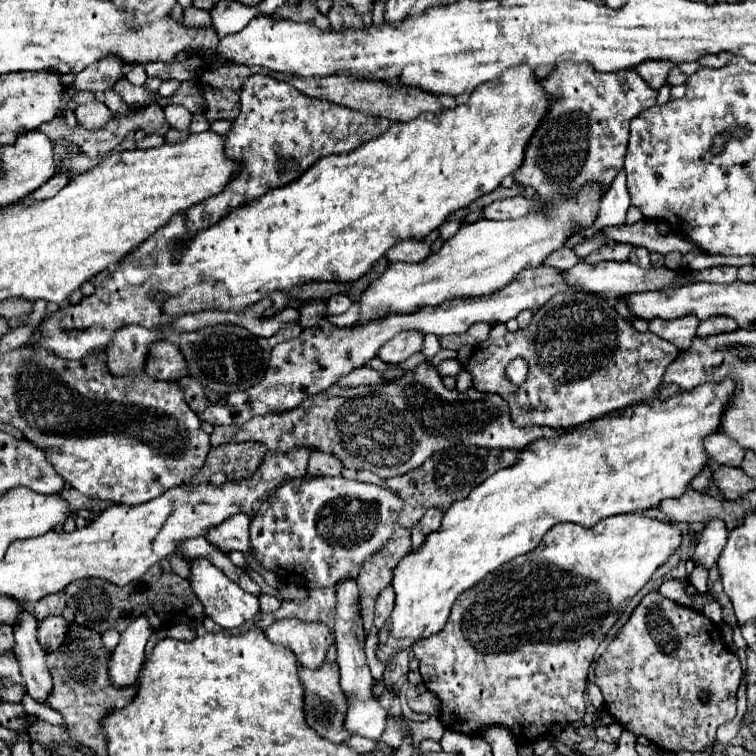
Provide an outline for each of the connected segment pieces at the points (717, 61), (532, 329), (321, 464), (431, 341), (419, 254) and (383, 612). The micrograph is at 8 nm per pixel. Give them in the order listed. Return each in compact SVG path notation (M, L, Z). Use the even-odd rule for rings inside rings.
M719 53L719 55L713 55L713 57L699 57L699 59L697 59L697 63L699 63L701 67L719 69L719 67L723 67L729 59L731 59L731 57L729 57L729 53Z
M575 291L575 293L559 293L559 295L555 295L553 299L549 299L543 307L539 307L539 309L535 311L535 315L533 315L533 319L531 319L531 323L529 323L527 329L519 329L519 331L515 331L515 333L509 333L507 327L505 327L503 323L493 325L493 327L491 327L491 333L489 333L489 337L487 337L487 341L481 343L481 345L475 349L475 353L473 353L473 357L467 361L465 369L473 375L473 387L475 387L477 391L483 391L483 393L499 393L501 397L505 397L505 401L509 401L513 421L521 421L521 425L577 427L577 425L581 425L581 423L589 423L589 421L593 421L593 419L597 419L597 417L603 417L603 415L607 415L607 413L611 413L611 411L623 409L625 405L639 403L639 401L651 397L651 395L657 391L657 387L661 385L661 377L663 377L665 369L667 369L677 357L679 357L679 349L677 349L673 343L669 343L667 339L657 337L657 335L651 333L651 331L639 333L637 329L633 329L633 325L627 323L627 321L607 303L605 297L595 295L595 293ZM515 357L523 357L523 359L529 363L529 377L527 377L527 381L525 381L523 385L519 385L519 387L515 387L513 383L509 383L509 381L505 379L505 367L507 367L507 363L509 363L511 359L515 359Z
M311 451L307 475L339 475L341 473L341 461L337 457L327 455L323 451Z
M427 335L425 341L423 341L423 355L425 355L427 359L431 359L439 349L441 349L441 347L439 347L437 337L435 337L435 335Z
M405 239L397 243L393 249L387 251L389 261L405 261L405 263L419 263L431 253L431 247L427 241L417 239Z
M391 587L383 589L381 595L377 597L377 605L375 605L375 627L377 629L389 619L389 613L393 609L393 601L395 601L395 593Z

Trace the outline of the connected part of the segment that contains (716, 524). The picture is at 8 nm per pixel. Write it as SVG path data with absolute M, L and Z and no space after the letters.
M721 519L707 521L705 529L699 535L699 543L697 543L693 561L705 565L707 569L713 567L717 563L719 553L723 551L725 543L727 543L727 535L729 535L729 531L725 529L725 523Z

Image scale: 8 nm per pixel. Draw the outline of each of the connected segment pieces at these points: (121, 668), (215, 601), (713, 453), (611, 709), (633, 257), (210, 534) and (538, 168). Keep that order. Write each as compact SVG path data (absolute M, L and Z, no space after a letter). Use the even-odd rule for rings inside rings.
M137 617L121 633L121 641L113 649L113 655L109 661L109 677L115 685L125 687L137 681L141 663L145 659L145 645L151 633L153 629L147 617Z
M197 557L189 563L189 585L193 595L203 605L203 613L213 619L223 629L233 629L253 619L259 613L259 601L255 595L245 593L233 581L229 581L217 567L213 567L205 557Z
M713 433L711 437L703 439L703 447L705 453L709 455L713 465L727 465L727 467L739 467L743 461L743 453L745 449L739 447L733 439L721 435L721 433Z
M651 591L641 599L595 665L595 683L605 699L603 709L615 723L637 737L647 737L653 745L671 753L699 751L713 745L717 727L731 721L737 713L737 687L741 675L741 661L725 645L719 625L707 619L701 611L683 607L663 597L659 591ZM703 693L709 693L707 701L701 699Z
M635 247L635 249L633 249L633 253L629 255L629 261L631 261L631 263L635 263L637 267L641 267L641 269L651 267L649 251L647 251L647 249L643 249L643 247Z
M245 513L225 519L221 525L211 527L205 535L223 553L249 551L249 517Z
M557 65L557 71L543 79L541 85L553 95L551 113L547 113L543 125L539 125L529 141L525 161L515 171L515 181L523 187L537 189L543 201L549 201L553 193L573 193L573 189L581 189L585 181L601 181L607 189L623 169L631 119L655 105L657 91L653 91L633 69L625 73L597 73L595 69L589 69L589 65Z

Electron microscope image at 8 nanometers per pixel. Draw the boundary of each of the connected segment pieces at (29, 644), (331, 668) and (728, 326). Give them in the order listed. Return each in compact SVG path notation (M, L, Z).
M23 611L21 615L17 615L17 625L13 625L13 637L15 645L11 653L19 663L27 693L35 701L43 703L49 695L51 677L45 669L45 651L37 643L37 619L33 613Z
M323 663L319 669L299 669L299 679L303 685L303 707L305 707L305 721L307 725L321 737L331 743L341 743L349 737L343 729L345 721L345 695L339 687L339 669L337 663Z
M717 315L717 317L709 317L709 319L701 321L697 335L707 337L707 335L713 335L713 333L725 333L725 331L735 331L735 329L739 329L739 327L735 325L735 321L731 317Z

